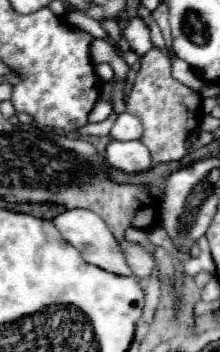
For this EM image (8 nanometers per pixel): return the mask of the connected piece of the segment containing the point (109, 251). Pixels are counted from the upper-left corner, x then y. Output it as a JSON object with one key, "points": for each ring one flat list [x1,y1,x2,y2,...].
{"points":[[69,209,69,211,63,211,61,215,57,215,53,219,55,227,59,229,59,233,63,235,65,241,69,241,73,247,79,249,79,253,83,255,83,259,91,265,97,265,109,273,115,273,115,275,123,275,123,277,131,277,131,267,127,265,125,257,123,257,123,251,119,249,119,243,115,241,113,233,109,231,109,227,105,225,105,221,93,213,93,211,87,211,87,209]]}

